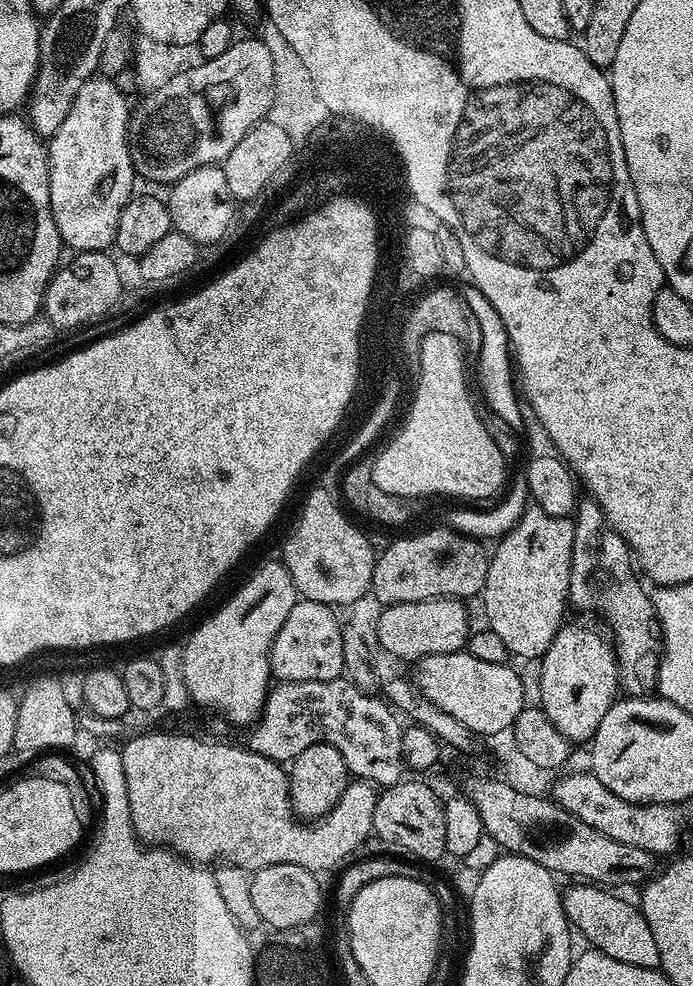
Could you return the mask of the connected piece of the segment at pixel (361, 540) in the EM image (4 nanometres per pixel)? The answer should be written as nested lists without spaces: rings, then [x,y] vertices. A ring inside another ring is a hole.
[[[319,486],[313,488],[304,500],[292,537],[284,544],[282,562],[303,599],[329,606],[356,604],[369,595],[377,549],[372,549],[371,542],[344,517],[345,509],[336,505],[336,496],[331,491]]]

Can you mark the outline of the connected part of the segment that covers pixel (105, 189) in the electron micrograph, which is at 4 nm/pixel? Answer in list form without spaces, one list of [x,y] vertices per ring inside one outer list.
[[[93,78],[85,82],[82,90],[78,90],[78,94],[74,98],[74,102],[70,106],[70,114],[66,114],[66,118],[62,118],[62,126],[58,126],[58,130],[47,141],[48,149],[48,173],[50,174],[50,210],[54,214],[54,226],[58,226],[58,234],[61,241],[65,245],[72,247],[73,253],[77,252],[103,252],[113,247],[116,231],[118,230],[118,218],[122,214],[122,210],[128,204],[134,195],[132,183],[137,183],[138,177],[136,169],[132,166],[132,155],[128,149],[128,117],[130,115],[130,103],[123,96],[121,85],[112,78]]]

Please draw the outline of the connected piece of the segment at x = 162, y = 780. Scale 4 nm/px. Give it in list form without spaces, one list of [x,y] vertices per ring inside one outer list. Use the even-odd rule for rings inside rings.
[[[146,732],[122,748],[120,757],[130,798],[130,818],[137,838],[148,846],[171,848],[194,864],[208,866],[214,860],[245,870],[289,864],[323,874],[331,868],[339,869],[353,855],[351,852],[362,847],[367,836],[373,835],[378,792],[367,780],[353,779],[327,814],[318,820],[305,822],[292,811],[287,771],[277,761],[247,746],[215,744],[212,740],[178,736],[174,732]]]

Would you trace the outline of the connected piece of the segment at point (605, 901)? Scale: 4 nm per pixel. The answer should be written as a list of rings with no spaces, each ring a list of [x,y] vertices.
[[[576,882],[573,888],[565,887],[562,892],[564,901],[564,913],[569,925],[577,933],[580,932],[589,940],[591,947],[595,951],[606,954],[618,962],[626,962],[626,966],[642,966],[643,968],[659,969],[660,955],[658,954],[658,942],[654,942],[654,934],[646,922],[646,918],[640,913],[639,907],[628,900],[623,900],[620,896],[615,896],[615,891],[604,886],[597,886],[591,882]]]

